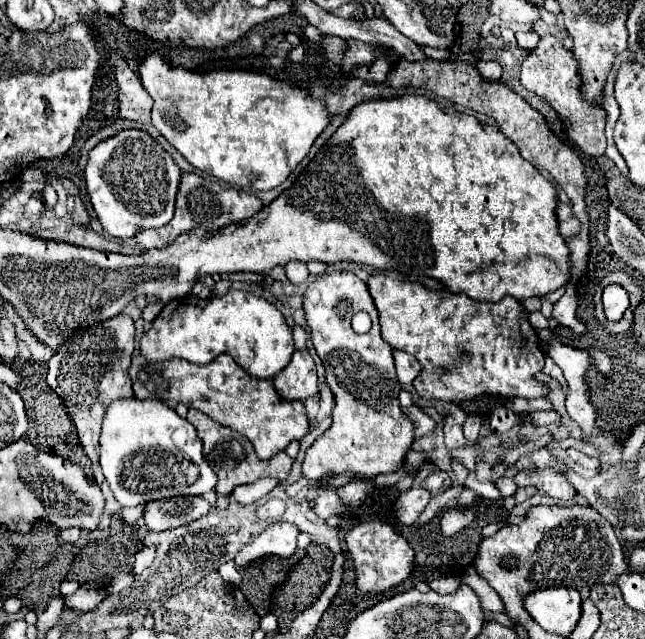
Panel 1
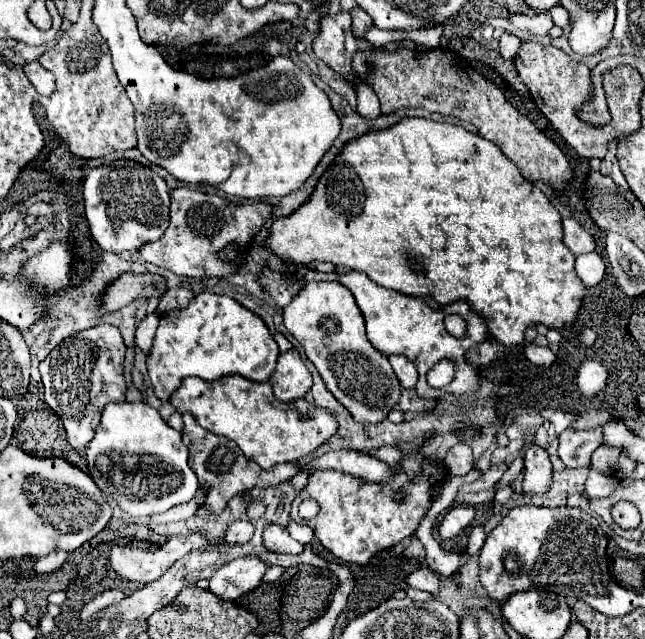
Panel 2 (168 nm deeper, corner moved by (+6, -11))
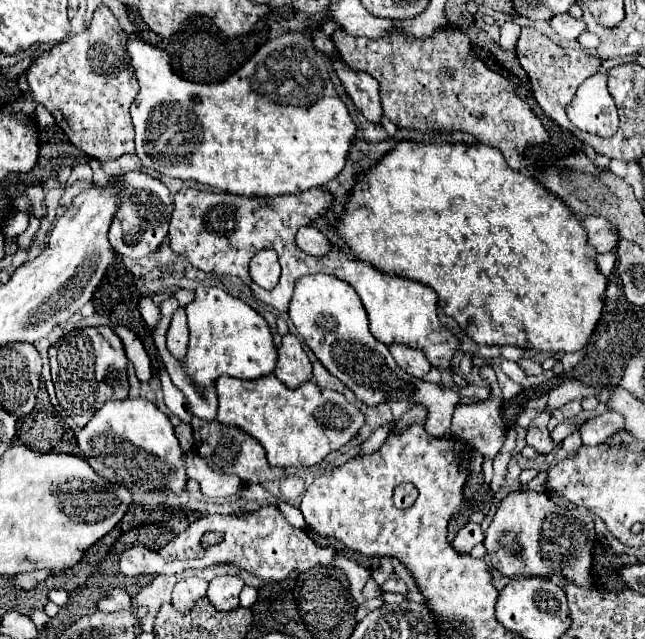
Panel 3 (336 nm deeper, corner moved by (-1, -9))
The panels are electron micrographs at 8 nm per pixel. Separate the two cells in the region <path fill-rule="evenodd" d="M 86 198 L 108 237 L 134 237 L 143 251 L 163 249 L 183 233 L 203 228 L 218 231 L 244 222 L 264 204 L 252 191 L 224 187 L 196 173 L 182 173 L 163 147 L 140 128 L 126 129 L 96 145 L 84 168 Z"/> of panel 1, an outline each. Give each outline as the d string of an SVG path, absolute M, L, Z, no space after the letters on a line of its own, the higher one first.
M140 128L126 129L96 145L84 168L86 198L108 237L136 237L142 230L160 229L174 216L181 169L163 147Z
M182 173L173 219L160 229L142 230L137 233L136 242L143 251L163 249L174 244L183 233L192 229L203 228L206 231L218 231L234 223L244 222L261 212L264 204L252 191L240 190L236 187L224 187L220 183L210 181L196 173Z

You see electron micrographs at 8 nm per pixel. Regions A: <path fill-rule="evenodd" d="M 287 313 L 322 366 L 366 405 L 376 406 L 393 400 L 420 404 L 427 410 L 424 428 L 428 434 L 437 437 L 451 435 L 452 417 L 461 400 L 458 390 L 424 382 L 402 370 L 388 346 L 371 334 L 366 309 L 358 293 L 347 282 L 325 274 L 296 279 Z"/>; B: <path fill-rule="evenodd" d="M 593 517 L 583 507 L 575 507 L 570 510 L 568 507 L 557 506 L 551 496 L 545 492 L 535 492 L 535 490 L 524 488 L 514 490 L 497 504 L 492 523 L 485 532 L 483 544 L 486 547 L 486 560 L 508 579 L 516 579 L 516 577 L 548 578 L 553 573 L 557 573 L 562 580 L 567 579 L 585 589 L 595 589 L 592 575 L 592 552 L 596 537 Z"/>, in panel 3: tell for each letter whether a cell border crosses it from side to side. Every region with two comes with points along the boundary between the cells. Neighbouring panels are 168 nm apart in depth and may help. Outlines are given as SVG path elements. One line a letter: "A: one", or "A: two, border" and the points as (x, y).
A: one
B: one

